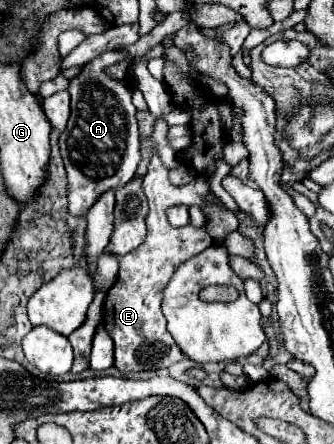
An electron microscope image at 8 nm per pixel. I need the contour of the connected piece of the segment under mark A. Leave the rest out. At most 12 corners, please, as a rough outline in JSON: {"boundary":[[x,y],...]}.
{"boundary":[[103,71],[71,79],[59,137],[73,215],[141,163],[131,85]]}

